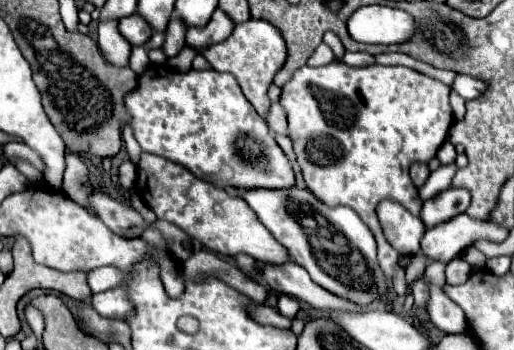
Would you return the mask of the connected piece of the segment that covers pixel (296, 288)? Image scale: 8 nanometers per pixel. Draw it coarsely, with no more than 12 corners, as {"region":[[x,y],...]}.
{"region":[[295,262],[263,264],[271,290],[319,310],[387,310],[385,298],[367,306],[315,284]]}

